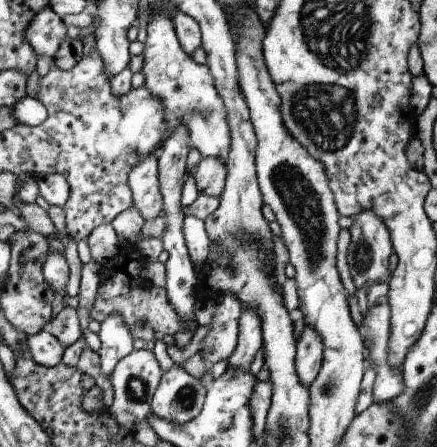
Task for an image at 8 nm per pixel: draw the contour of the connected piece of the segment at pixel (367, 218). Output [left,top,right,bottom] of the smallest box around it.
[347,211,393,288]

